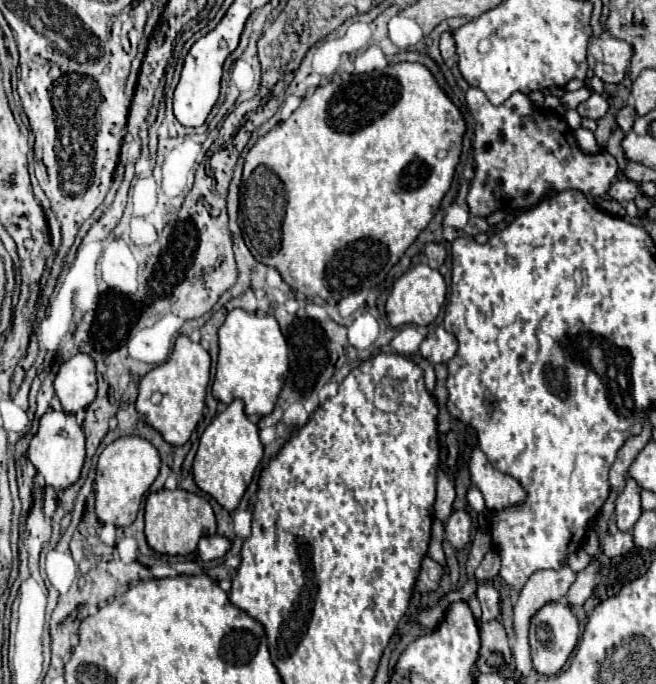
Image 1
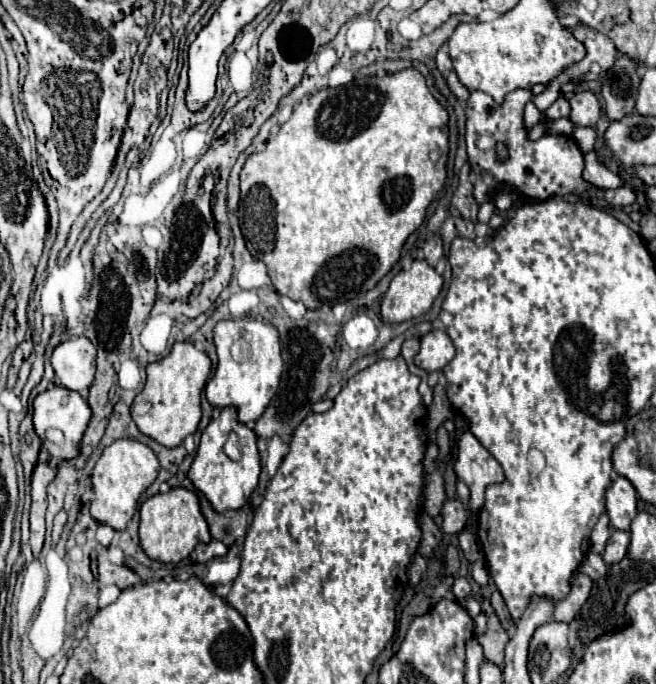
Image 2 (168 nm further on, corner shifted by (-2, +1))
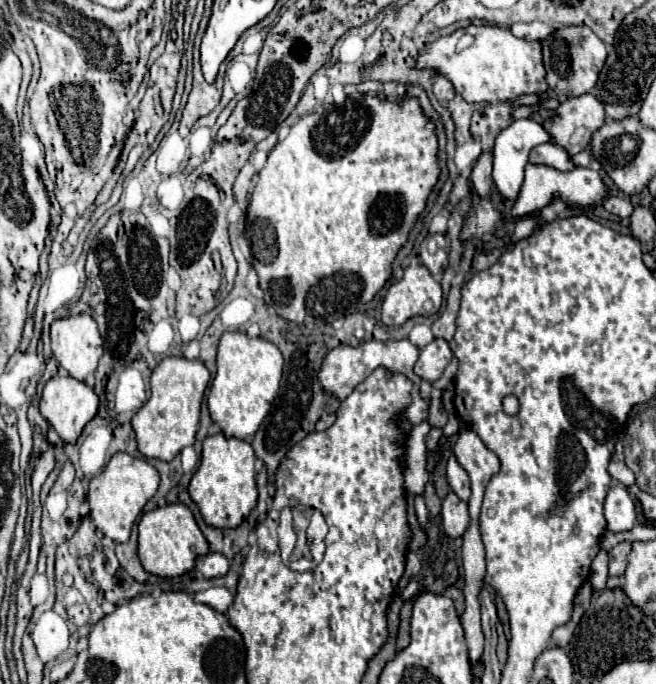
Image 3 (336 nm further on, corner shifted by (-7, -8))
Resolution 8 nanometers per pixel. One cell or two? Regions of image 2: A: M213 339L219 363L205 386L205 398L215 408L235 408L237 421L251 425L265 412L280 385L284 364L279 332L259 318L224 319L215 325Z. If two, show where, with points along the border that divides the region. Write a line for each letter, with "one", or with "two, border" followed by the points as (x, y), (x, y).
A: one

